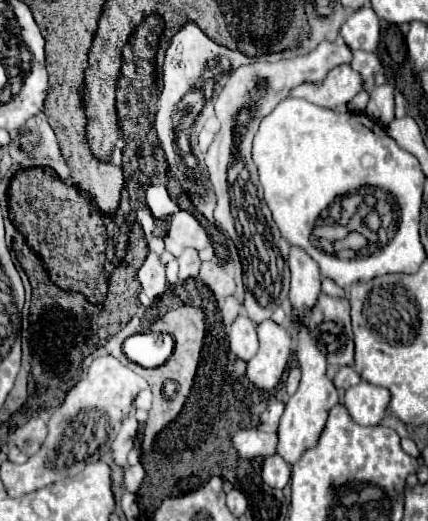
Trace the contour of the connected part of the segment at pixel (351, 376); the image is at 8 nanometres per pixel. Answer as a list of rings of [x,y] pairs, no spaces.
[[[345,366],[345,368],[339,368],[339,372],[335,374],[335,378],[333,378],[333,384],[337,386],[337,388],[351,388],[351,386],[355,386],[355,384],[359,384],[361,382],[361,378],[359,378],[359,374],[353,370],[353,368],[349,368],[349,366]]]

